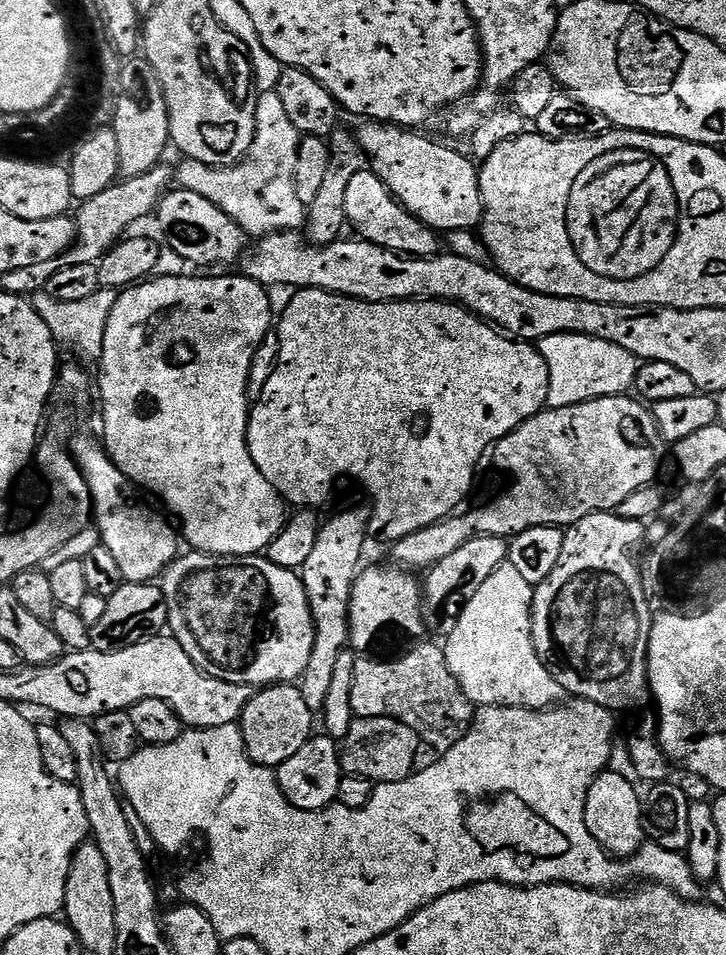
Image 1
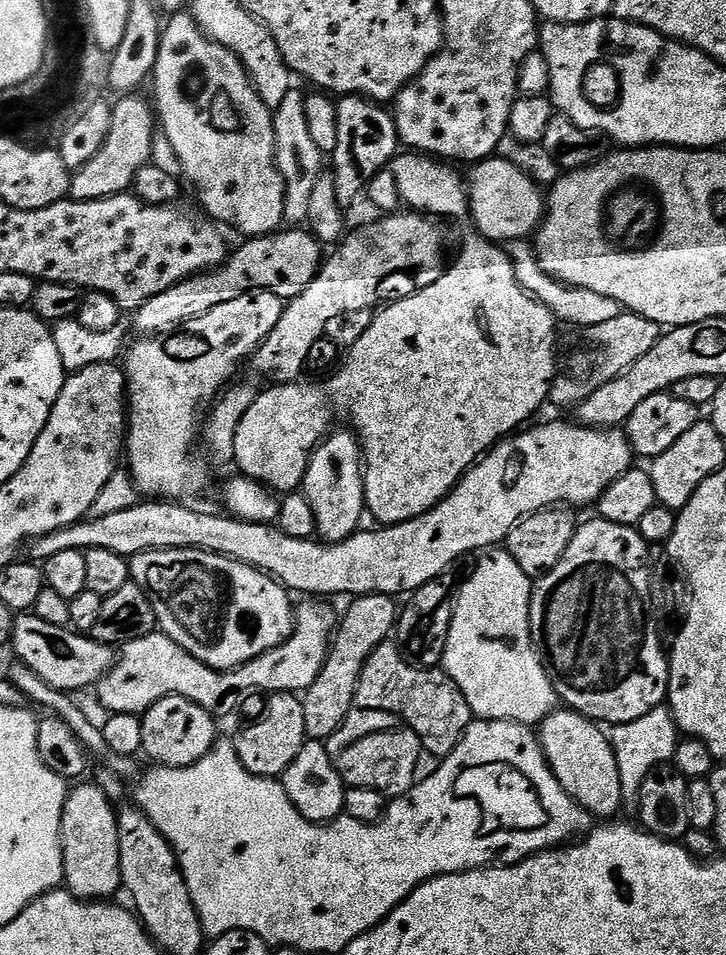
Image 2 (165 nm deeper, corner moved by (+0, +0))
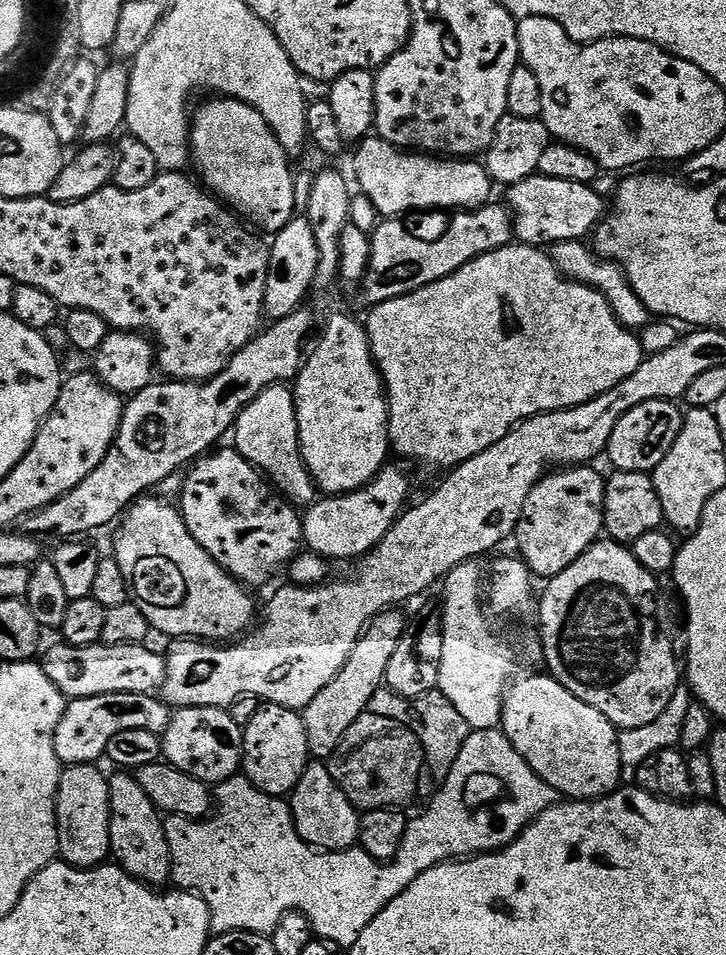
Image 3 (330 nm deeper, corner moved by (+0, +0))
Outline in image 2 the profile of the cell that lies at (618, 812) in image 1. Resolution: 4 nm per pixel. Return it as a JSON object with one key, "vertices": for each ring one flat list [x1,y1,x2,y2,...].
{"vertices":[[557,710,539,723,538,739,550,770,571,800,596,818,612,818,616,811,621,811,624,798,618,762,605,729,598,726,597,721,581,716,579,712]]}

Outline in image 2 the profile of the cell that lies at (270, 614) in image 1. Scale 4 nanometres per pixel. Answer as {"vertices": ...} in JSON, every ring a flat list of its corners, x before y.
{"vertices":[[175,548,165,552,143,552,130,560,130,580,148,595,154,606,159,631,182,646,195,660,216,672,230,672,241,668,262,654,286,643,294,627,293,597,287,588,265,572,248,564,219,556,213,552,199,552,196,548]]}

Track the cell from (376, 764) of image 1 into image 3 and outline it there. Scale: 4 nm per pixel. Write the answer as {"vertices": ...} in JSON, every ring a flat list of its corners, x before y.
{"vertices":[[411,727,393,728,396,728,393,732,362,741,345,760,337,759,331,767,334,782,361,813,379,808,403,809,404,804,415,798,420,788,420,775,425,775,424,747,420,745,420,737]]}

